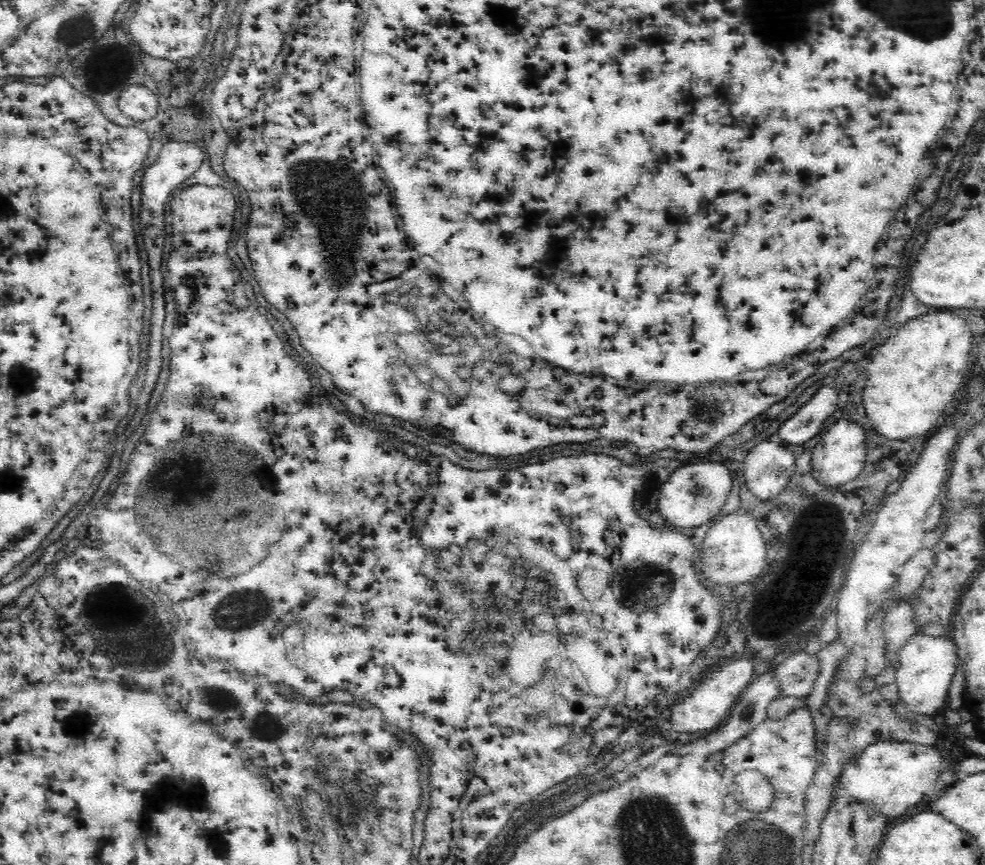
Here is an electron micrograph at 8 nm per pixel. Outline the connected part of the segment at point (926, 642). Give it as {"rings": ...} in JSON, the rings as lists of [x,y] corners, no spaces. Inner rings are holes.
{"rings":[[[914,635],[899,648],[898,666],[894,686],[898,690],[898,700],[892,701],[892,713],[901,724],[919,724],[920,716],[936,716],[946,702],[946,695],[956,668],[956,647],[951,636],[946,639],[932,639],[924,635]]]}

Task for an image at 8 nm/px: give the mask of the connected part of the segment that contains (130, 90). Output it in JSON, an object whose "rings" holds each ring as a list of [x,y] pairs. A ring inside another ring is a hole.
{"rings":[[[132,84],[124,88],[124,92],[118,98],[118,104],[120,104],[120,110],[134,120],[148,120],[156,114],[156,108],[158,108],[156,96],[146,86],[140,86],[140,84]]]}

